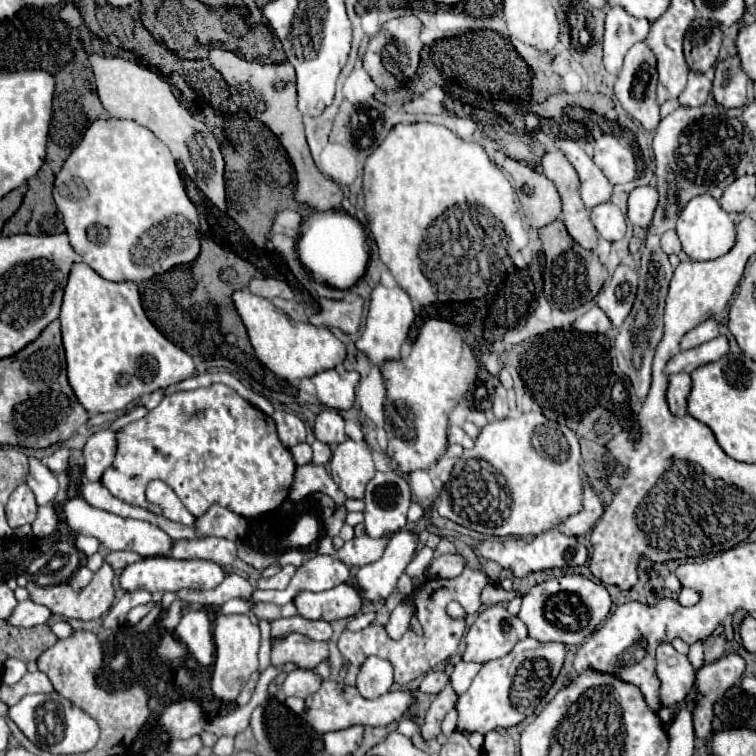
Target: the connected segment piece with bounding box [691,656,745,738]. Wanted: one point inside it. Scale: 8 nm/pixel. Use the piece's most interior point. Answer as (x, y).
(713, 680)

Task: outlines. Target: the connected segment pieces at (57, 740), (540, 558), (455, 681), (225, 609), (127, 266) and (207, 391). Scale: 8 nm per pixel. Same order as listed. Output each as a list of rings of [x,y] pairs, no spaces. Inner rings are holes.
[[[55,692],[25,696],[19,704],[9,708],[9,718],[37,748],[47,750],[51,754],[81,754],[91,750],[99,738],[97,722],[93,722],[89,714],[77,710],[77,706],[73,706],[69,700],[61,698]]]
[[[549,530],[545,534],[535,536],[533,540],[527,538],[507,538],[507,540],[481,540],[477,544],[479,556],[493,560],[497,564],[501,564],[503,568],[507,568],[515,578],[525,578],[529,572],[537,572],[537,570],[547,570],[547,568],[565,568],[565,566],[581,566],[587,562],[587,548],[573,536],[565,536],[559,530]]]
[[[459,660],[459,662],[455,664],[453,674],[451,674],[451,686],[453,686],[455,694],[461,696],[461,694],[465,692],[465,688],[469,686],[469,682],[473,680],[473,676],[475,676],[479,670],[481,670],[481,664]],[[461,684],[463,684],[463,686],[461,686]]]
[[[233,598],[225,602],[219,612],[221,614],[247,614],[247,610],[249,610],[249,602],[241,602],[239,598]]]
[[[117,118],[95,120],[87,128],[87,132],[85,132],[83,140],[79,142],[79,146],[65,160],[61,172],[57,174],[55,188],[53,188],[53,198],[55,198],[55,204],[57,204],[59,212],[61,212],[61,216],[63,216],[63,222],[65,222],[65,228],[67,228],[67,236],[71,240],[73,250],[83,258],[85,264],[89,264],[101,278],[105,278],[109,282],[141,282],[141,280],[149,280],[149,278],[153,278],[157,274],[163,274],[163,272],[171,270],[173,266],[193,262],[199,256],[199,252],[201,252],[201,246],[199,246],[199,216],[197,216],[197,208],[187,198],[187,192],[185,192],[183,180],[179,176],[177,162],[175,162],[173,154],[169,152],[169,148],[151,130],[147,130],[145,126],[139,126],[133,120],[117,120]]]
[[[211,384],[209,388],[167,394],[161,404],[147,412],[141,420],[121,428],[117,440],[117,456],[105,470],[101,482],[115,498],[131,506],[141,506],[153,514],[159,514],[159,510],[155,504],[147,502],[145,488],[151,480],[163,480],[195,518],[205,514],[211,504],[221,504],[245,518],[257,518],[281,506],[289,494],[297,468],[291,452],[277,438],[273,418],[253,408],[225,384]]]

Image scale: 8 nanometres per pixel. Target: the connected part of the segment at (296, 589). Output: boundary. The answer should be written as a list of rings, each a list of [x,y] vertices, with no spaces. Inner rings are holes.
[[[315,556],[297,568],[285,590],[255,590],[253,602],[273,602],[283,606],[291,602],[299,592],[323,592],[349,580],[349,568],[333,556]]]

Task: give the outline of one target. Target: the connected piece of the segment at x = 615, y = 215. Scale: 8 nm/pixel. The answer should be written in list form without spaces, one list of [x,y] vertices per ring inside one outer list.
[[[613,202],[595,206],[591,210],[591,220],[593,220],[593,226],[597,228],[597,232],[609,242],[621,240],[625,236],[625,216]]]

